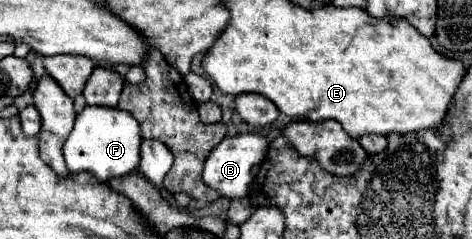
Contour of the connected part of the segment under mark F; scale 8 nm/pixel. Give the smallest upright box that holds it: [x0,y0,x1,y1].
[64,107,140,181]

